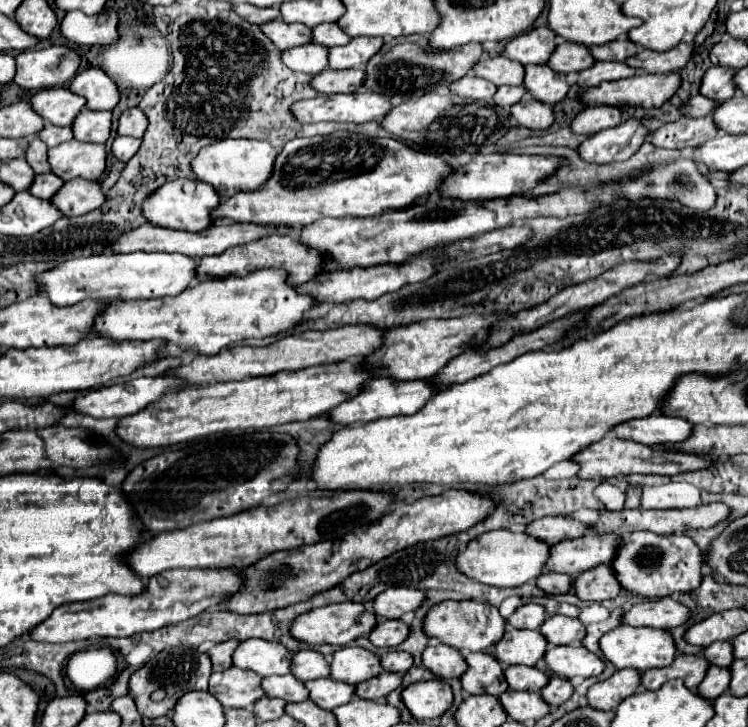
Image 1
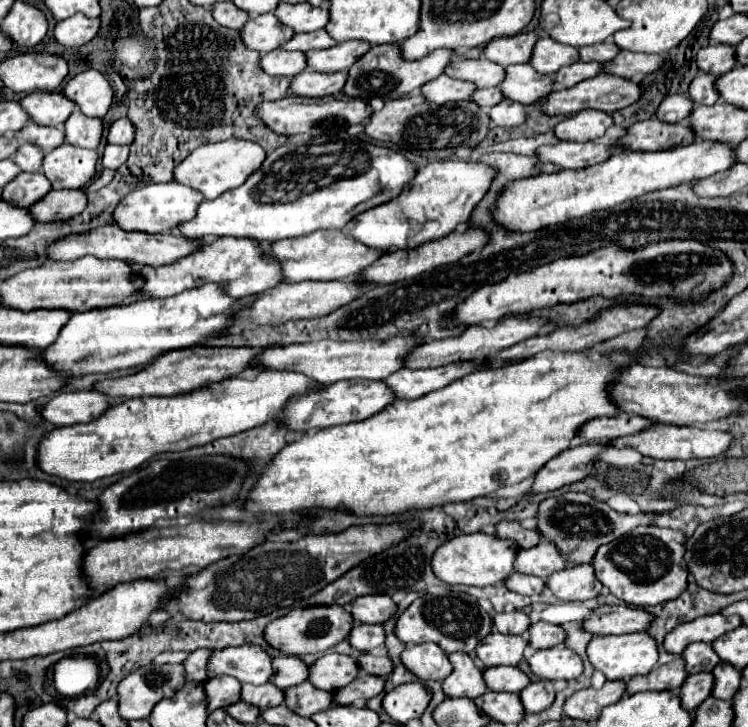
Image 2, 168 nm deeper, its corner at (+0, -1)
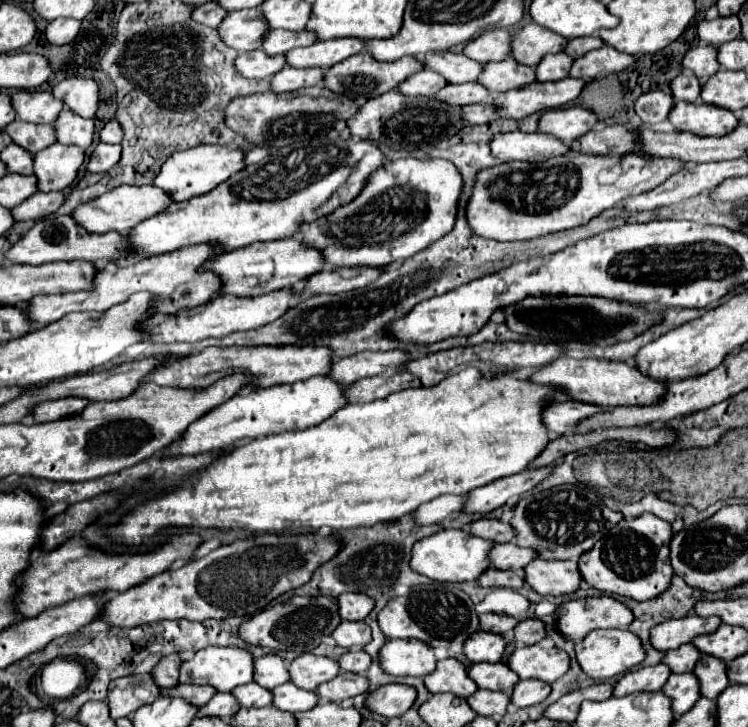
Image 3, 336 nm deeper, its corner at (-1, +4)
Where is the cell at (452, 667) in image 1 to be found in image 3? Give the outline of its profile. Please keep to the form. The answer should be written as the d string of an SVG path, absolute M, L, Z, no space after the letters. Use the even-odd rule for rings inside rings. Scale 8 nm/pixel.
M390 640L380 650L382 668L394 676L428 676L434 672L434 648L418 640Z

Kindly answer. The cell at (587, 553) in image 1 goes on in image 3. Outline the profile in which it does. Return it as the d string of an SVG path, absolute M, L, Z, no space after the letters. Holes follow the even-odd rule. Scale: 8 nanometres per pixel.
M514 542L508 544L496 544L494 550L490 552L492 556L492 566L502 568L502 570L524 570L532 560L538 558L536 550L530 548L520 548Z

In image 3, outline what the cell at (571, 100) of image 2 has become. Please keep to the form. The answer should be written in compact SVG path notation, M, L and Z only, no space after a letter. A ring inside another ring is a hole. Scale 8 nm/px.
M564 78L558 82L534 82L530 86L498 94L494 102L500 106L502 118L520 120L524 116L560 108L568 102L574 102L584 90L586 82L578 78Z

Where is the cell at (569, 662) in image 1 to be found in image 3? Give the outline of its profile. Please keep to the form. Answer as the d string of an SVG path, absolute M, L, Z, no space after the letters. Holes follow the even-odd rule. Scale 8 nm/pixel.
M538 644L514 650L508 658L508 666L520 678L538 678L542 682L556 682L570 670L570 656L560 648L542 648Z

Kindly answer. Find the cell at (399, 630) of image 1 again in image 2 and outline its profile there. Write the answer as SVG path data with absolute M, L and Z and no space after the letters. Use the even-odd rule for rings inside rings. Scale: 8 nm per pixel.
M357 623L353 627L353 631L349 633L351 647L355 647L361 653L367 653L367 651L383 645L383 641L385 641L385 633L383 633L381 625L363 625L363 623Z

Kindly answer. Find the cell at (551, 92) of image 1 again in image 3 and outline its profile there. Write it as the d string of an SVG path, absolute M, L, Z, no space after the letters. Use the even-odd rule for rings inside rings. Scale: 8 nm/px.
M514 58L484 64L484 72L480 78L480 84L484 84L492 94L508 92L532 82L536 82L536 70L532 66L516 62Z

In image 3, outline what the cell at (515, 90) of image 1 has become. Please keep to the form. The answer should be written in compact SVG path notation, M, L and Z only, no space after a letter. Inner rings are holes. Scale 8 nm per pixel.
M466 82L466 84L450 84L438 92L436 98L442 98L444 102L450 102L450 106L468 106L468 104L482 104L490 100L490 92L478 84L478 82Z

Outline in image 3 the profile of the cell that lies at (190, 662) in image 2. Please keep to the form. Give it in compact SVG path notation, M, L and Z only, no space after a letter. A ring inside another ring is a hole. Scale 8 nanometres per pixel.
M170 654L170 656L164 656L160 660L160 664L152 670L154 674L154 680L158 682L158 686L164 686L164 688L172 688L178 684L178 670L180 670L180 664L182 664L182 658L178 654Z

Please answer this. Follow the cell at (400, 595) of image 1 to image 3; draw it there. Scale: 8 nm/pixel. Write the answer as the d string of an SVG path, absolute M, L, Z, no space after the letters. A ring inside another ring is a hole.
M346 592L338 596L338 612L342 620L364 620L374 608L374 600L362 592Z

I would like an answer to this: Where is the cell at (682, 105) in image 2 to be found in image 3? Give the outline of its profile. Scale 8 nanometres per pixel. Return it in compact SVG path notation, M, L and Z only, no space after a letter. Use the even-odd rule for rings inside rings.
M646 92L636 100L636 114L644 126L664 122L674 108L674 96L670 92Z

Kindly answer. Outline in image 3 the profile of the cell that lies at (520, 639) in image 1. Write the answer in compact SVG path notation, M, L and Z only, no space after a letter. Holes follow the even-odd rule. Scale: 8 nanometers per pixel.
M478 630L464 644L464 654L472 662L500 662L508 642L502 634Z

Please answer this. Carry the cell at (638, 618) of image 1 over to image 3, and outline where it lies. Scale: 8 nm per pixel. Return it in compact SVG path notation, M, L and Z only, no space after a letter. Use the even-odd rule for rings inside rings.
M588 596L564 602L556 612L562 636L578 642L596 628L628 628L632 610L612 596Z

